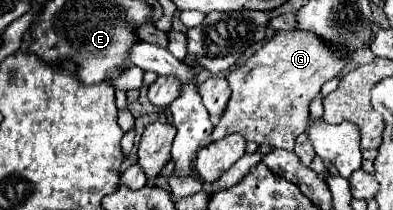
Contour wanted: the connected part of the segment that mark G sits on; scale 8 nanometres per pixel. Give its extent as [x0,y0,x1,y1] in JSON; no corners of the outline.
[211,29,351,151]

